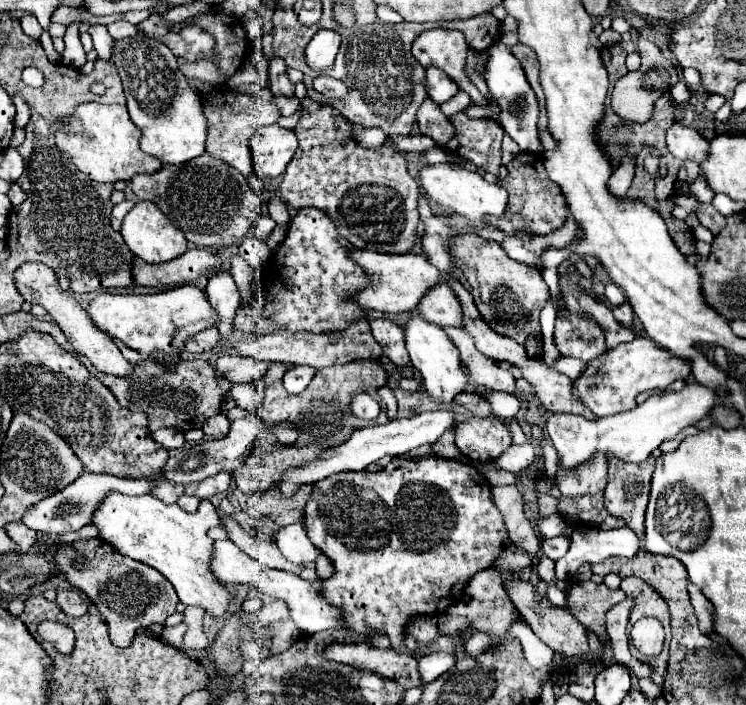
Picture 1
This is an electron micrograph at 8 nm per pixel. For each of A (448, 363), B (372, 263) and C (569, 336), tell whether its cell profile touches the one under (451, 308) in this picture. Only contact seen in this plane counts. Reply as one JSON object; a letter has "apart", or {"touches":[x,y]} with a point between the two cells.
{"A":{"touches":[428,319]},"B":{"touches":[426,293]},"C":"apart"}

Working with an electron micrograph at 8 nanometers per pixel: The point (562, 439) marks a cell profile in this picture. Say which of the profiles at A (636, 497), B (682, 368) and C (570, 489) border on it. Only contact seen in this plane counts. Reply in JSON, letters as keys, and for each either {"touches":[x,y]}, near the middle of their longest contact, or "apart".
{"A":{"touches":[625,461]},"B":{"touches":[617,412]},"C":{"touches":[578,467]}}

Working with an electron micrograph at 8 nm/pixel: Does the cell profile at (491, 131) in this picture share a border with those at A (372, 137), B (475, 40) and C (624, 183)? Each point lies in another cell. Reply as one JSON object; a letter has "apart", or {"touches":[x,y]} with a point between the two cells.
{"A":"apart","B":"apart","C":"apart"}

